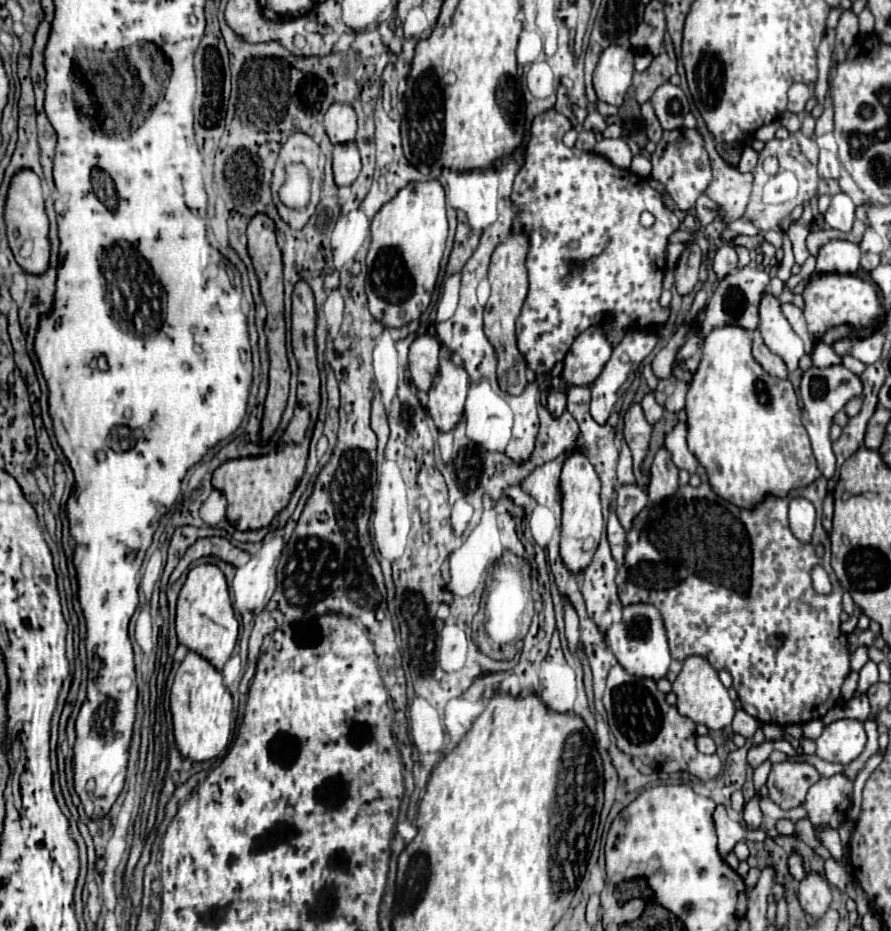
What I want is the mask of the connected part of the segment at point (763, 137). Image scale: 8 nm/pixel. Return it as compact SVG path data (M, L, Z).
M774 121L774 123L770 123L770 125L762 127L762 129L758 129L754 137L760 139L760 141L770 141L770 139L774 137L774 133L778 131L778 127L780 127L780 121Z

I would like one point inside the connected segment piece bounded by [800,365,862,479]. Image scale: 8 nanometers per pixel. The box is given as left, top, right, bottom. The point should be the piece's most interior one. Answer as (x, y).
(824, 391)

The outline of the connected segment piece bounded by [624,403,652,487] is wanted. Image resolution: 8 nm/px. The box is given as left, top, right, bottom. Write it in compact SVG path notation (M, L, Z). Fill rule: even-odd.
M634 403L624 417L624 439L632 451L634 457L634 475L636 475L636 483L640 487L648 485L648 477L642 473L642 461L648 453L648 443L650 443L650 423L644 417L644 411L640 407L640 403Z

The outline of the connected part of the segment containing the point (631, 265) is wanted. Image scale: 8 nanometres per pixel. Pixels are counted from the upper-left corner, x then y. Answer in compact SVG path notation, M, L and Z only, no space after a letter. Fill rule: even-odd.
M554 109L534 119L526 161L516 175L510 195L530 243L526 257L530 289L516 321L516 337L526 365L536 375L548 375L552 367L564 359L572 341L592 325L602 327L610 343L618 345L626 331L656 331L666 325L670 317L670 307L662 307L658 299L662 293L668 235L680 227L680 219L674 211L664 207L660 193L648 185L648 179L642 179L628 169L614 167L598 153L566 147L562 137L570 129L570 121ZM644 211L650 211L656 217L656 223L648 229L640 225L640 215Z

